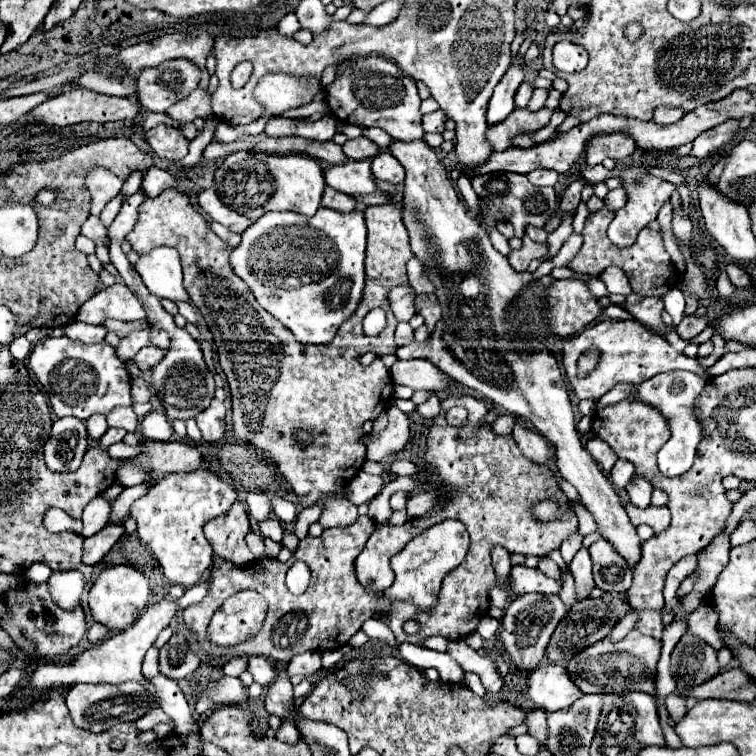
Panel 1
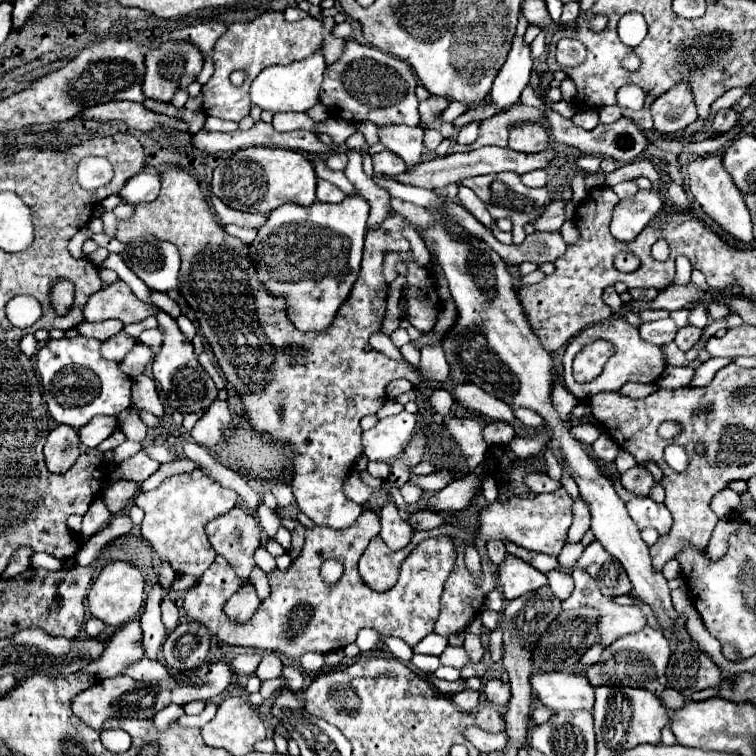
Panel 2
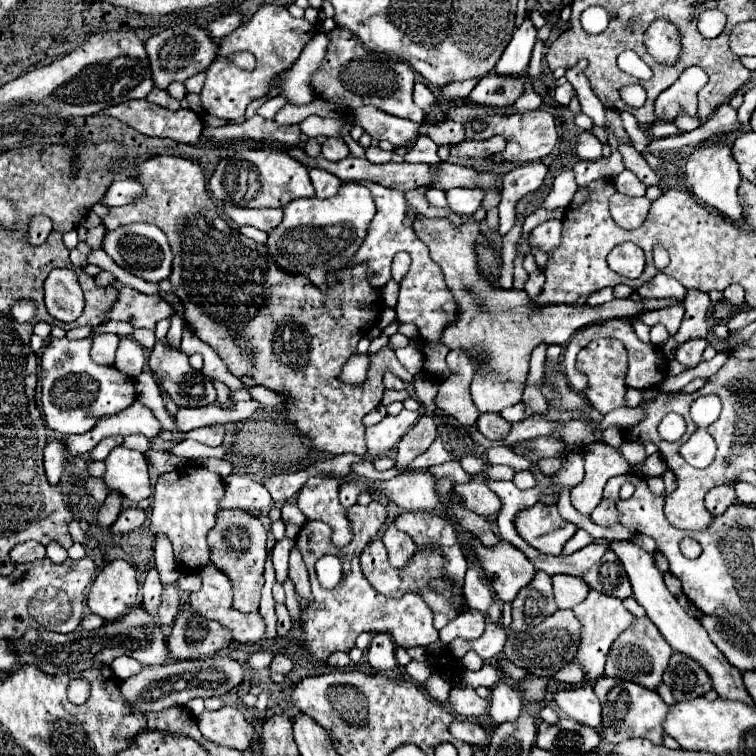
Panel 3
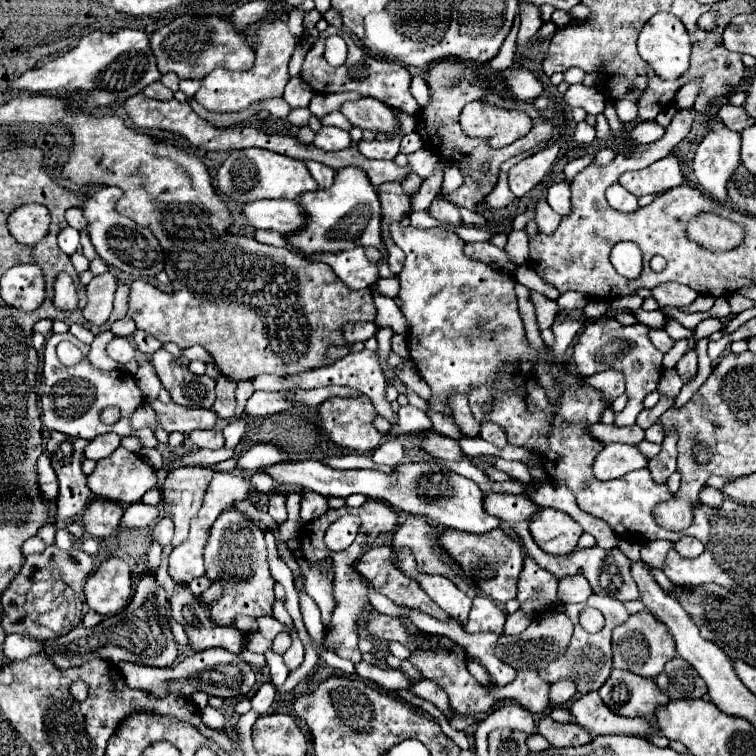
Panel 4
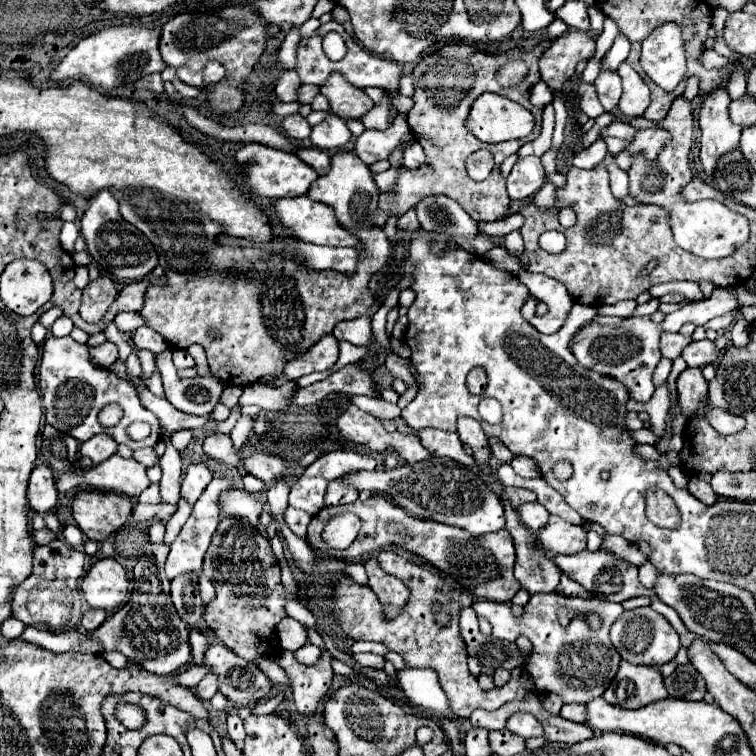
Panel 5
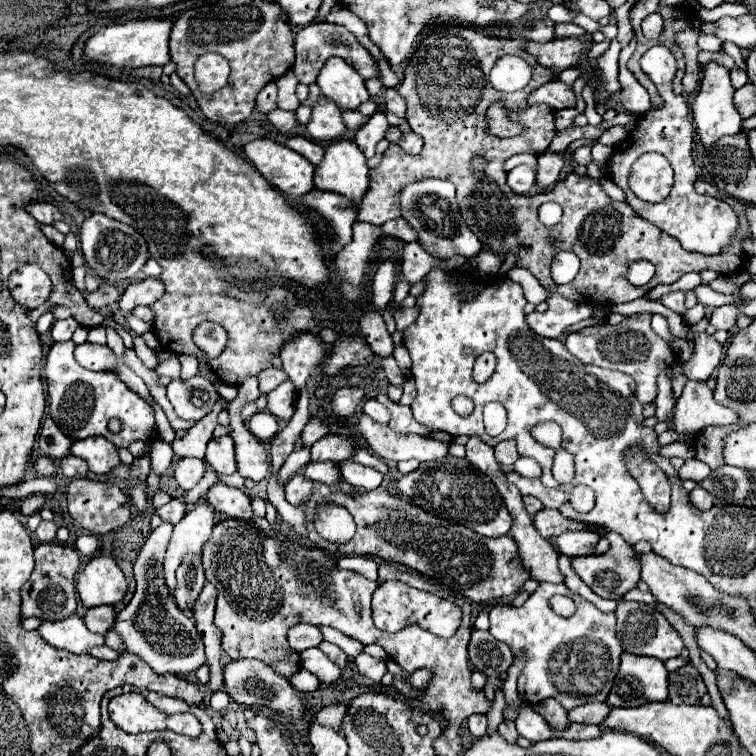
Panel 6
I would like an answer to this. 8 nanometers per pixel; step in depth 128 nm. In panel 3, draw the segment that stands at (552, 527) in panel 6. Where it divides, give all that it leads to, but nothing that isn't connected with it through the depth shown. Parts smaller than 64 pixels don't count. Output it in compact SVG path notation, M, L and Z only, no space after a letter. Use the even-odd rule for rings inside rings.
M474 474L466 484L454 484L452 492L460 498L466 510L472 510L476 514L490 516L498 514L500 510L500 500L494 492L490 492L486 474Z

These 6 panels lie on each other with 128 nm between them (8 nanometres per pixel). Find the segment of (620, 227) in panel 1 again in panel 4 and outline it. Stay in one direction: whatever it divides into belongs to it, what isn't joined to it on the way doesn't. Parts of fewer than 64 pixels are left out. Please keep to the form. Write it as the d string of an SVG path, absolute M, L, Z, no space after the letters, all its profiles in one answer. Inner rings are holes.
M580 122L578 126L576 126L576 132L574 132L574 140L578 142L578 144L582 144L582 146L590 146L592 142L594 142L594 128L592 126L588 126L586 122ZM618 182L610 186L606 191L606 200L612 208L616 208L622 214L632 214L636 212L638 206L638 198L630 194L624 187L620 186Z

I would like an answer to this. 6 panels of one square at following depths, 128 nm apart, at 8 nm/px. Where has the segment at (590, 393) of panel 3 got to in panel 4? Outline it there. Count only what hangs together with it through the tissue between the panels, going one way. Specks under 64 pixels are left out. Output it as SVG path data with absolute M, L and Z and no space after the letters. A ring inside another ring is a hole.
M610 368L604 372L598 372L594 376L585 378L585 382L592 388L596 388L598 392L602 392L608 404L612 404L612 400L616 400L618 396L625 393L624 375L616 369Z

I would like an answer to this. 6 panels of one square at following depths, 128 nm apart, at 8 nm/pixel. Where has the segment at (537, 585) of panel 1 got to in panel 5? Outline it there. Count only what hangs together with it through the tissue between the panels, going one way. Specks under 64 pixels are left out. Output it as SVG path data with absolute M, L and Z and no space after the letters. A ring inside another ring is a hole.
M370 496L366 502L352 502L344 506L334 506L334 508L324 508L320 510L308 526L308 544L312 548L322 546L324 552L328 552L332 558L338 560L348 560L348 558L358 558L368 552L376 552L382 546L388 544L400 544L406 550L422 556L426 562L432 566L444 570L446 574L454 576L458 582L462 582L466 588L470 588L476 596L488 598L494 602L510 602L514 594L520 590L518 580L514 578L514 560L516 560L516 550L512 536L506 528L492 532L492 534L482 534L482 536L472 536L466 530L438 524L432 520L420 520L414 516L408 516L404 510L400 510L396 504L384 500L384 496ZM336 512L354 512L356 516L362 516L362 530L354 544L348 550L330 550L324 546L320 534L326 526L326 520L330 520Z

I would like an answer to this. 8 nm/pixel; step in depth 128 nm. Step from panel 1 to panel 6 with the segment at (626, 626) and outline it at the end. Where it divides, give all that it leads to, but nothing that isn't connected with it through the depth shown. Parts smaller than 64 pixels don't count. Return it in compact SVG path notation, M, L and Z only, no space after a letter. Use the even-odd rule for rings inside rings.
M548 698L548 700L540 702L540 704L536 704L534 710L536 710L538 714L542 714L542 716L548 720L550 726L566 728L566 724L568 724L566 710L560 706L560 702L556 702L556 700L552 700L552 698Z

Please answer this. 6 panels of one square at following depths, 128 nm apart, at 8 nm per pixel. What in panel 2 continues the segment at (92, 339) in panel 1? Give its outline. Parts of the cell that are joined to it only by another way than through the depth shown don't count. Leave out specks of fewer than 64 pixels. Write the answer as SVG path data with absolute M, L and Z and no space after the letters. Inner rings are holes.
M106 320L106 322L100 322L100 324L88 324L88 322L82 322L76 326L78 334L80 336L86 336L86 338L98 338L98 340L108 340L112 336L116 336L120 330L122 330L122 322L120 320Z

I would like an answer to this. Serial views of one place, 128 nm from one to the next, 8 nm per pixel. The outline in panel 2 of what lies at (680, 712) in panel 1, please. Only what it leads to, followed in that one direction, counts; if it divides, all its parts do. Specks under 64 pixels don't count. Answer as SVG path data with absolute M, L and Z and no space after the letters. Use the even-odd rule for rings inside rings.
M666 688L666 690L662 692L662 702L664 702L664 706L668 706L668 708L672 708L672 710L680 710L680 708L686 704L684 696L682 696L678 690L672 690L672 688Z

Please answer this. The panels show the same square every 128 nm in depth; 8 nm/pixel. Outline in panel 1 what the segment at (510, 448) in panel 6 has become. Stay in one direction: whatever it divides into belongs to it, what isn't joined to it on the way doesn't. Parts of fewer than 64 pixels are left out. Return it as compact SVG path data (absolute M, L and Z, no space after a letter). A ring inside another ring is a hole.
M502 414L502 416L498 416L498 420L492 424L492 428L494 428L496 434L512 434L514 426L516 426L516 416L512 416L512 414Z

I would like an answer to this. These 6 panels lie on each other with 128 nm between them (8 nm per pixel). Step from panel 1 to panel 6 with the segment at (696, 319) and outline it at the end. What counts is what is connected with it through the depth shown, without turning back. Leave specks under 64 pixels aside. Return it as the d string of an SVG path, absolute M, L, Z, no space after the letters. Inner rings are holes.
M688 380L682 396L674 408L674 430L696 434L704 426L732 426L738 414L726 406L720 406L712 398L712 390L706 382Z

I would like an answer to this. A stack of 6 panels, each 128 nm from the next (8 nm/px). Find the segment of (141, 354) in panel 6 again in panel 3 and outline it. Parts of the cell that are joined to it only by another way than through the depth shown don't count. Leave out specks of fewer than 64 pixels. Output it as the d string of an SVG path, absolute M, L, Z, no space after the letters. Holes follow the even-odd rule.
M144 370L136 380L136 394L138 394L138 400L144 402L144 406L148 406L154 416L160 420L162 428L164 430L170 430L174 434L174 440L176 442L182 442L184 440L184 432L180 432L176 428L176 420L168 414L168 410L164 408L164 402L162 402L162 396L160 396L160 388L158 388L158 382L154 380L152 372Z

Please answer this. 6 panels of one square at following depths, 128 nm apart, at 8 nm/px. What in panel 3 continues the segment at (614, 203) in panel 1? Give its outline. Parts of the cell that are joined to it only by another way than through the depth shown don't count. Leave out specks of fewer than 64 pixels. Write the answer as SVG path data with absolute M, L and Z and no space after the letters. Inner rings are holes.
M624 170L622 174L618 174L614 178L614 186L620 194L626 194L626 196L642 196L646 192L646 184L642 184L638 176L630 170Z

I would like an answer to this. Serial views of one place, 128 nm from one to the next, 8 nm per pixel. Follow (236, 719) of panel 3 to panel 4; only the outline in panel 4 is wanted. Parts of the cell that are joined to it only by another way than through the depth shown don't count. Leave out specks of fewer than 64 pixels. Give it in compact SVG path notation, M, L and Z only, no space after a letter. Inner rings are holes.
M206 706L206 708L202 710L202 722L204 722L208 728L212 728L212 730L220 730L220 732L226 730L226 716L224 716L222 710L216 710L216 708Z

